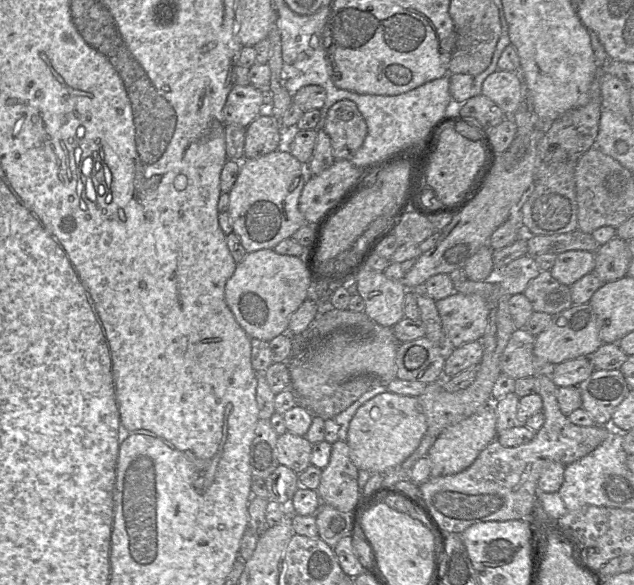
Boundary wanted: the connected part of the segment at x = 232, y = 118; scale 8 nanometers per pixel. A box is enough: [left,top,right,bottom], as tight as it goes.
[223,85,261,128]

